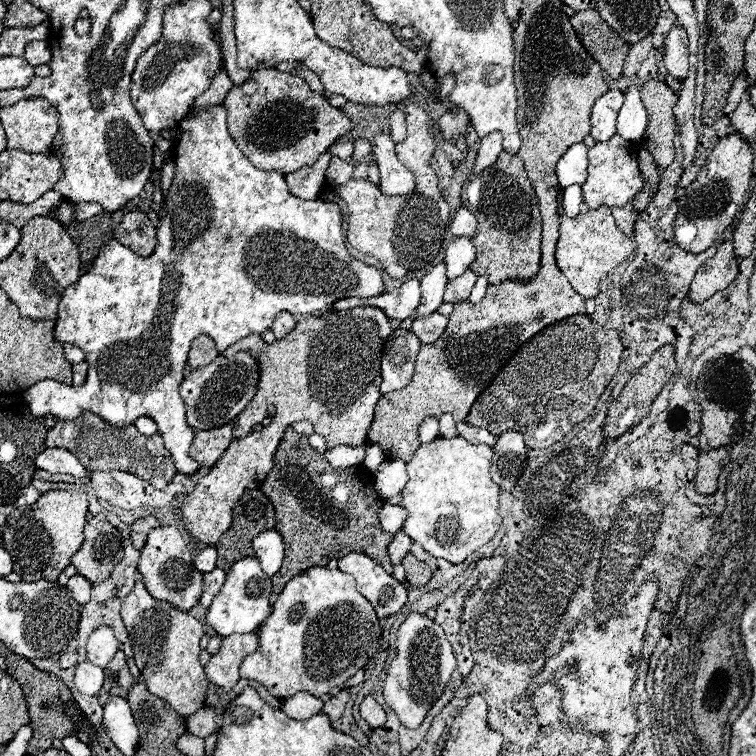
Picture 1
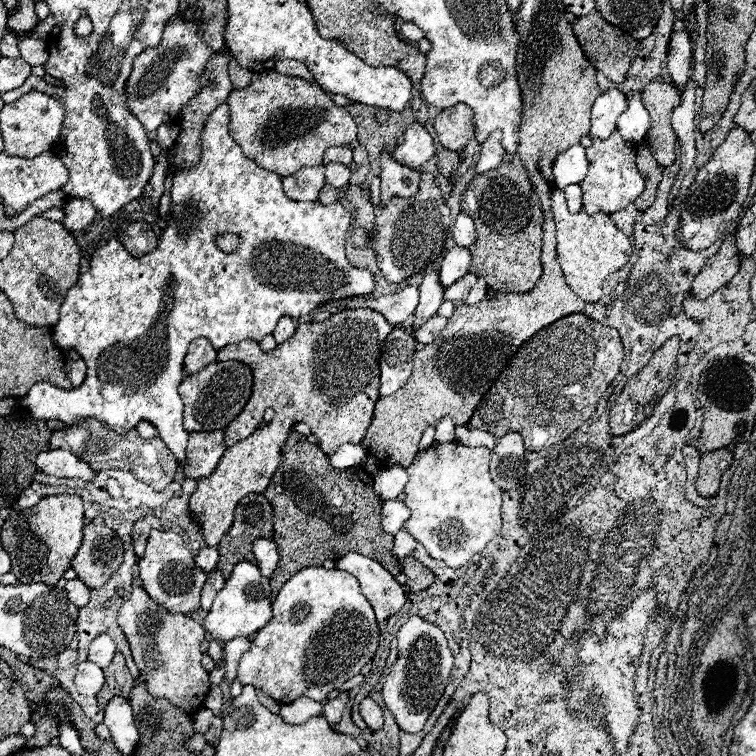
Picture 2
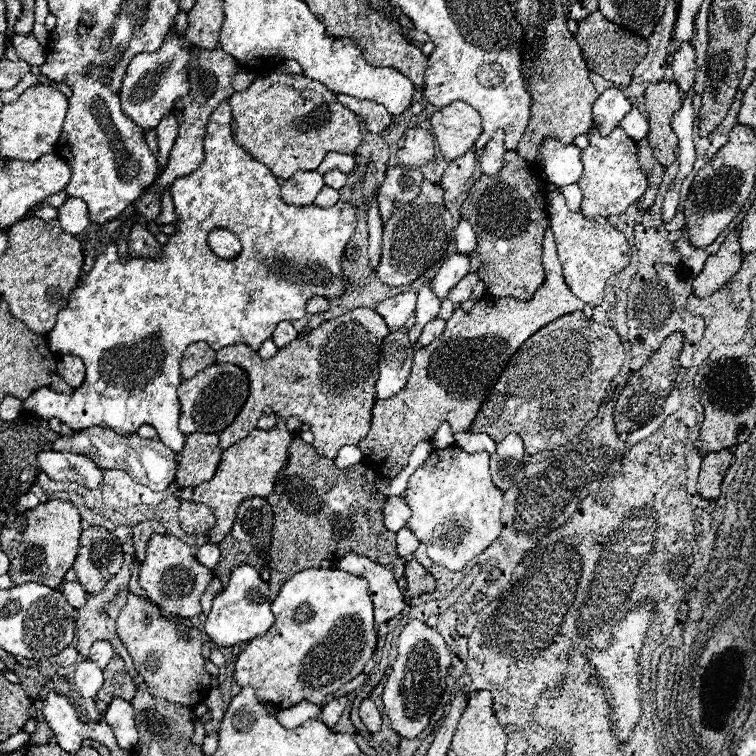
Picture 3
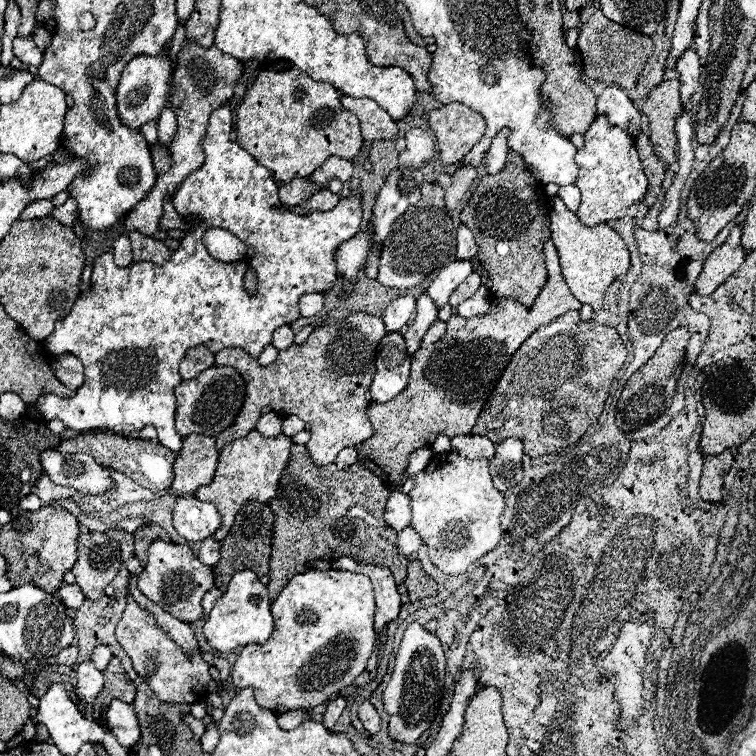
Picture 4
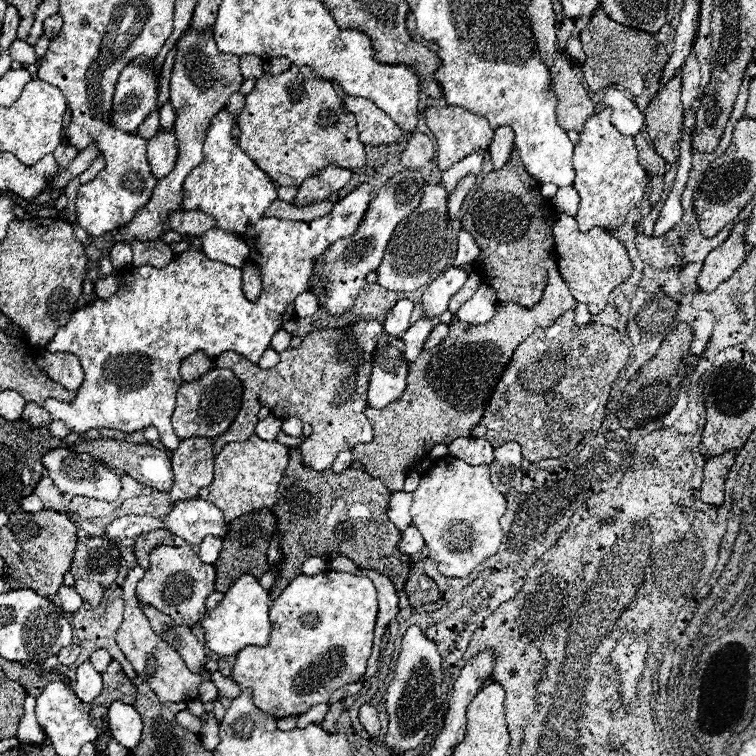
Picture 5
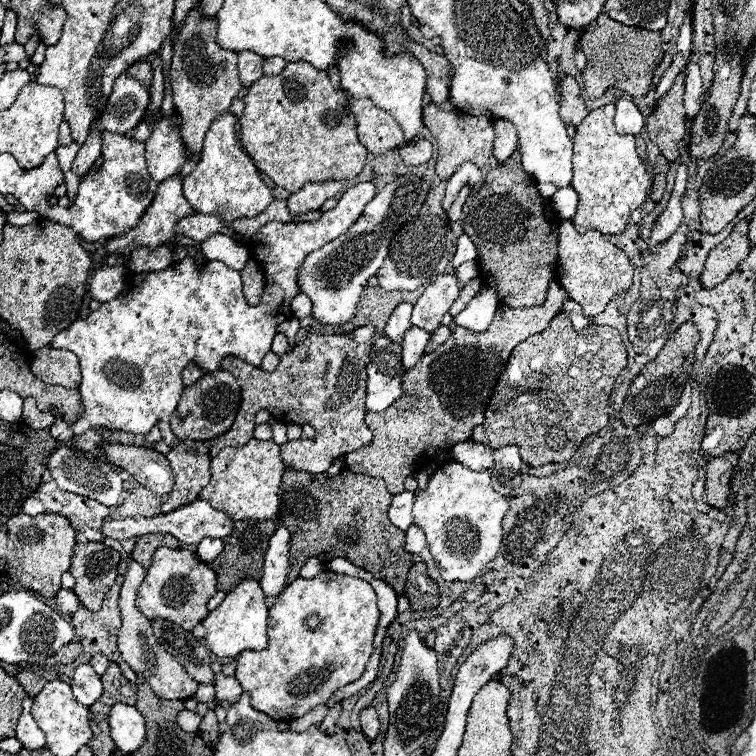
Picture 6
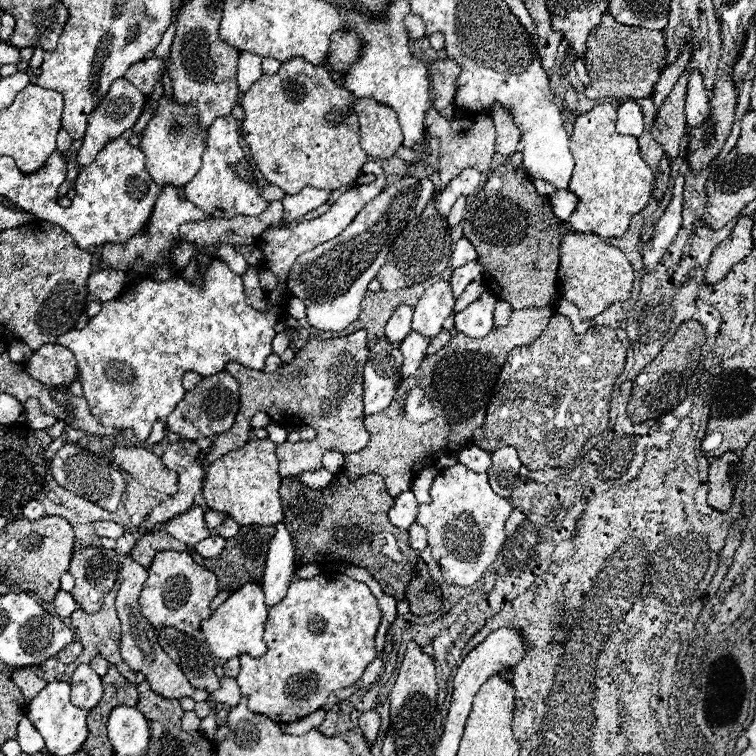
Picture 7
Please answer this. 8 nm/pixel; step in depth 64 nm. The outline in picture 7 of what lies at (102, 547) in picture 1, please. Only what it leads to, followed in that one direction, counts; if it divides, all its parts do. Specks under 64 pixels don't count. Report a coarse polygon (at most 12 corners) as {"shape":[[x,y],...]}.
{"shape":[[82,548],[70,560],[72,596],[98,612],[120,570],[114,550]]}

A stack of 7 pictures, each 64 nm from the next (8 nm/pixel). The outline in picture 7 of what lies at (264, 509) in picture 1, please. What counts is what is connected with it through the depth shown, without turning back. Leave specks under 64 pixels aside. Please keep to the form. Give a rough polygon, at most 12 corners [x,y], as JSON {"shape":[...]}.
{"shape":[[240,526],[212,560],[218,590],[262,582],[274,526]]}

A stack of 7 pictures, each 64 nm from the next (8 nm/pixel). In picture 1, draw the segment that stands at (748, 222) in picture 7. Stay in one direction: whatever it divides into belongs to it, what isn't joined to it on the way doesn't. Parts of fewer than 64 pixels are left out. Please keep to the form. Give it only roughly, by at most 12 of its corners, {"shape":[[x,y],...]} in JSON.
{"shape":[[732,240],[696,272],[688,294],[700,304],[728,288],[740,260]]}

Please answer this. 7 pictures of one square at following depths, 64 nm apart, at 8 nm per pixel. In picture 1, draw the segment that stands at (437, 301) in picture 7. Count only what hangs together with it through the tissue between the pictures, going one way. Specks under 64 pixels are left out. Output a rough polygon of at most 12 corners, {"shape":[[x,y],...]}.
{"shape":[[470,238],[454,240],[444,256],[446,276],[462,276],[474,260]]}

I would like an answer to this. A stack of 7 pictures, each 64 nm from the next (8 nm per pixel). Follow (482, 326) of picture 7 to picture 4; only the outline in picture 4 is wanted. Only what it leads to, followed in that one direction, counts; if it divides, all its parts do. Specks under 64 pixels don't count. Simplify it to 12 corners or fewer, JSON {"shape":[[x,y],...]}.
{"shape":[[480,286],[470,300],[456,308],[464,318],[484,316],[492,292]]}

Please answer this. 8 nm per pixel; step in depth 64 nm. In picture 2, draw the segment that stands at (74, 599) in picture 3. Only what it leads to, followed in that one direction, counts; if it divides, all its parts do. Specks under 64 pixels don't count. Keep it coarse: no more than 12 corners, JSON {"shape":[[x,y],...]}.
{"shape":[[68,580],[64,590],[76,608],[84,608],[90,590],[82,580]]}

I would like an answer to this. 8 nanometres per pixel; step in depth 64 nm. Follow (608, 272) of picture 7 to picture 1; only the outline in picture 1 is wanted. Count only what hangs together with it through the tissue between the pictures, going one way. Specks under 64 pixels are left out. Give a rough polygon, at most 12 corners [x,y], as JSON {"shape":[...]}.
{"shape":[[612,210],[564,214],[558,268],[580,296],[634,254]]}

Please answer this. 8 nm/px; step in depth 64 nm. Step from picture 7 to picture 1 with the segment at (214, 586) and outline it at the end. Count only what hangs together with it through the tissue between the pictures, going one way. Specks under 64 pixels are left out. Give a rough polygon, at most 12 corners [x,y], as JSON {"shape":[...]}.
{"shape":[[152,528],[138,560],[148,592],[190,610],[202,574],[182,534]]}

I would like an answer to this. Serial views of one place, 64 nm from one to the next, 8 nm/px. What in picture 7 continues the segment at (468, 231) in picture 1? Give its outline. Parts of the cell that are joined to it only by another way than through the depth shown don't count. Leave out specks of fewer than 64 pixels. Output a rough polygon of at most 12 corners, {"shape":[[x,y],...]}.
{"shape":[[460,238],[450,266],[458,268],[478,260],[476,248],[466,238]]}

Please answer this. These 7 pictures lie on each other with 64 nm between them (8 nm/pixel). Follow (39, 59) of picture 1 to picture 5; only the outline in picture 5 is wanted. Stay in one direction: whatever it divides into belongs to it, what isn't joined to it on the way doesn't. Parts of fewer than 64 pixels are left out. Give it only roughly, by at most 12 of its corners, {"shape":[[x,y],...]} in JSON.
{"shape":[[14,40],[8,48],[12,60],[36,64],[36,54],[24,40]]}

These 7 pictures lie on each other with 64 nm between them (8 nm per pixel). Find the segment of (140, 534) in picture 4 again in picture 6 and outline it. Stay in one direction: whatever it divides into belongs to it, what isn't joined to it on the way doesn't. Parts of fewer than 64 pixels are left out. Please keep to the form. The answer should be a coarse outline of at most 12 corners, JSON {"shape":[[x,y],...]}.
{"shape":[[146,534],[134,544],[132,560],[148,568],[158,548],[180,548],[168,534]]}

